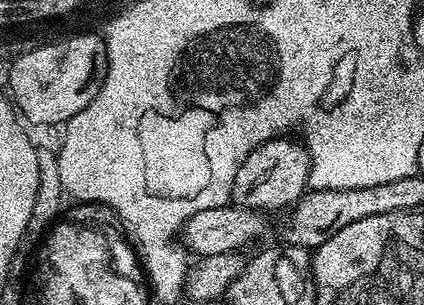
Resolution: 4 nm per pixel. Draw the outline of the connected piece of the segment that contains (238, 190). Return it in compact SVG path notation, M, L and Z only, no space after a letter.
M277 137L257 147L248 155L238 169L236 180L230 192L231 198L239 206L252 211L280 211L291 208L309 190L312 173L312 160L308 157L308 148L303 142L296 143L292 137Z

